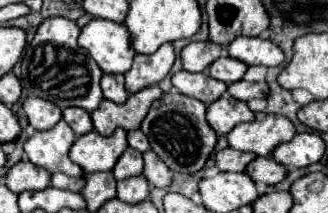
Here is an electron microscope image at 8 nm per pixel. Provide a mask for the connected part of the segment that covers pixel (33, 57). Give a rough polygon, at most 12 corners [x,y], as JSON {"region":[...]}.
{"region":[[67,18],[39,24],[21,56],[29,96],[93,112],[103,72]]}

